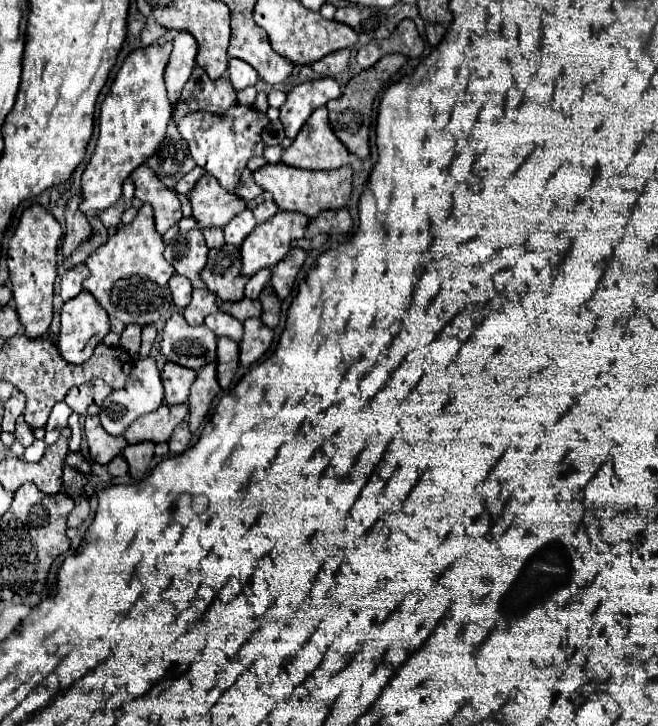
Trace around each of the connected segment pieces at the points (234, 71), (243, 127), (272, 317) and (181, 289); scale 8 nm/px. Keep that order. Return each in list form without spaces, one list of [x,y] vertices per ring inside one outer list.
[[[241,59],[229,61],[229,79],[237,91],[255,85],[259,81],[259,75],[255,75],[255,69],[249,63],[243,63]]]
[[[235,105],[225,113],[209,113],[209,111],[193,111],[177,121],[177,129],[183,139],[189,143],[189,153],[193,161],[203,167],[207,173],[215,175],[217,181],[227,189],[233,191],[241,179],[243,169],[251,157],[263,155],[265,141],[263,131],[269,125],[265,113],[257,111],[255,107]]]
[[[267,285],[267,287],[261,291],[259,301],[261,301],[261,305],[263,305],[261,321],[263,321],[267,327],[275,329],[275,327],[279,325],[279,317],[281,317],[281,301],[279,301],[279,297],[275,295],[275,291],[273,291],[271,285]]]
[[[173,275],[171,281],[169,281],[169,287],[171,287],[171,295],[173,295],[173,303],[177,307],[187,307],[191,303],[191,283],[181,277],[181,275]]]

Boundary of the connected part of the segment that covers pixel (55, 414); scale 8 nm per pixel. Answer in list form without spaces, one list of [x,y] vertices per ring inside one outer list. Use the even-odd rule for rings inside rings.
[[[65,401],[55,403],[55,407],[53,407],[51,415],[49,415],[47,427],[45,427],[45,431],[47,431],[47,433],[45,433],[45,443],[47,443],[47,445],[51,445],[51,443],[57,441],[59,433],[67,427],[67,419],[69,419],[71,413],[73,413],[73,411],[71,411],[71,407],[69,407]]]

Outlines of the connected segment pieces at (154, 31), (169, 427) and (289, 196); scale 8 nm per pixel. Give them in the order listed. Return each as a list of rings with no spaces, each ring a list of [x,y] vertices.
[[[149,19],[147,25],[145,25],[145,29],[143,29],[143,33],[141,33],[141,43],[143,43],[143,45],[157,43],[165,33],[167,33],[165,27],[161,27],[159,23],[155,23],[153,19]]]
[[[161,405],[151,415],[145,415],[143,419],[137,419],[127,431],[125,439],[129,445],[141,443],[141,441],[153,441],[163,443],[169,441],[173,429],[189,415],[189,405]]]
[[[267,163],[259,171],[255,171],[253,177],[255,177],[257,185],[261,185],[265,191],[271,193],[271,197],[279,205],[279,209],[297,211],[311,219],[317,217],[317,213],[323,209],[343,209],[351,197],[351,189],[353,189],[351,165],[339,167],[333,171],[307,171],[307,169],[289,167],[285,163],[277,163],[277,165]]]

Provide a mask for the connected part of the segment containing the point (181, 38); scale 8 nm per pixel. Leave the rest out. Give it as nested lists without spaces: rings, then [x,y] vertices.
[[[181,31],[175,37],[175,47],[173,47],[169,65],[165,69],[165,85],[167,85],[167,97],[171,105],[179,101],[181,91],[195,69],[197,51],[199,51],[199,45],[191,33]]]

